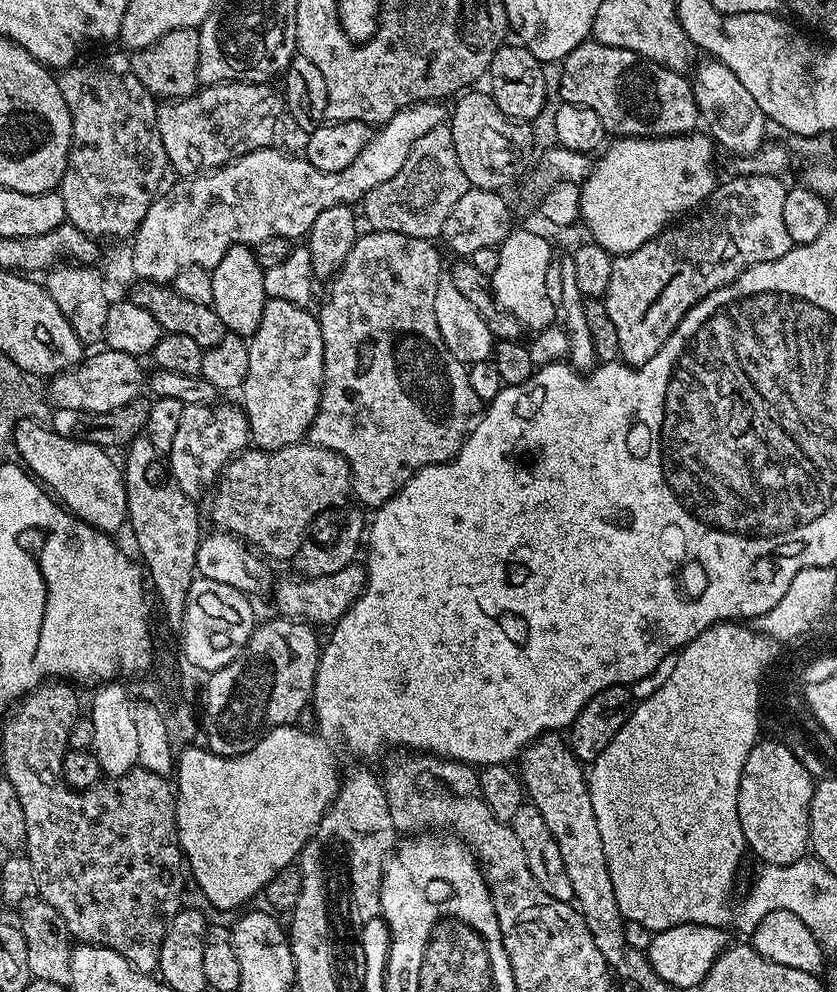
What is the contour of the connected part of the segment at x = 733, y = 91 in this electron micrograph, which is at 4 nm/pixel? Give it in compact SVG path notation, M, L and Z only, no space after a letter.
M704 58L704 61L697 63L694 68L696 77L691 77L692 93L696 99L696 108L699 110L703 123L708 123L707 135L721 149L733 152L733 157L753 156L759 148L766 143L769 121L764 119L758 102L746 91L746 86L738 82L734 70L727 68L721 60Z

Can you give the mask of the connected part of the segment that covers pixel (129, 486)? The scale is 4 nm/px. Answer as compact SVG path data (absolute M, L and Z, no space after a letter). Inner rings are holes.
M147 435L137 436L127 445L126 451L128 453L125 454L124 460L122 459L122 471L128 499L127 523L130 528L132 524L132 536L136 539L136 548L141 556L139 559L146 569L147 579L151 587L152 584L156 587L156 596L164 607L164 616L168 619L169 626L176 630L184 623L184 608L187 606L187 596L190 594L194 573L197 571L196 555L202 539L200 512L196 509L197 501L187 496L178 486L178 482L172 477L165 453L154 450Z

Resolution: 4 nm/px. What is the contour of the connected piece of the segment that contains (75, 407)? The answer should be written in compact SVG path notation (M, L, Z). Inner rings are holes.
M103 350L74 368L66 368L47 381L48 392L60 408L68 412L99 414L115 407L124 408L131 399L141 395L146 388L146 372L140 369L141 361L130 354Z

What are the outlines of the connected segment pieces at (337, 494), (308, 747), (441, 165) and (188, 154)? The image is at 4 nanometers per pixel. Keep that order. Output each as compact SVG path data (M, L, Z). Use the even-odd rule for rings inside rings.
M311 442L291 444L277 452L263 452L255 446L235 456L214 485L212 496L212 520L217 529L239 536L257 553L263 554L269 561L291 561L292 555L305 543L304 531L312 524L319 512L336 504L344 495L349 495L352 472L348 469L348 460L329 448L319 448Z
M300 726L267 732L254 750L241 756L216 756L207 747L198 747L183 749L174 764L180 849L201 897L216 908L236 908L251 896L259 897L276 872L297 863L306 842L316 833L324 811L331 806L342 776L339 771L336 773L336 756L331 746L322 737L303 732Z
M447 123L439 124L430 134L422 134L422 138L414 142L402 170L398 170L394 178L365 194L362 207L368 219L367 227L378 232L410 234L414 238L432 240L443 233L450 210L454 210L458 198L462 198L469 187L454 150L452 129Z
M221 82L201 87L182 100L161 103L156 109L156 117L171 171L180 172L176 174L187 178L205 170L220 168L223 164L230 164L259 148L269 147L273 143L272 135L276 132L276 119L280 112L282 116L282 104L277 93L275 96L268 88L271 87L267 83Z

